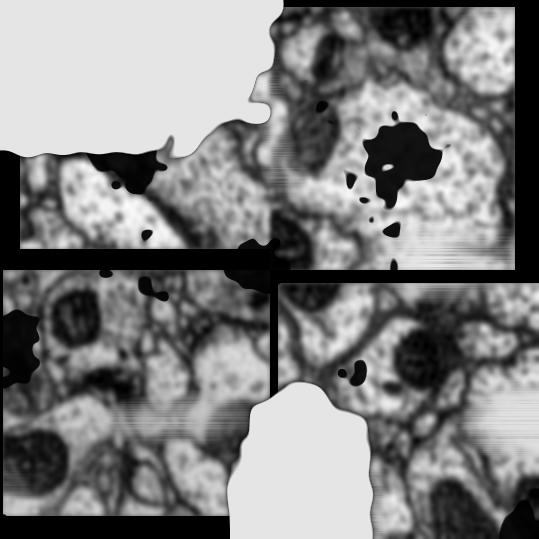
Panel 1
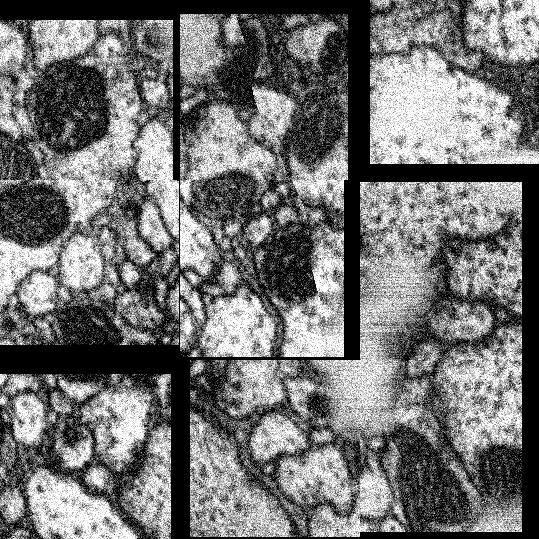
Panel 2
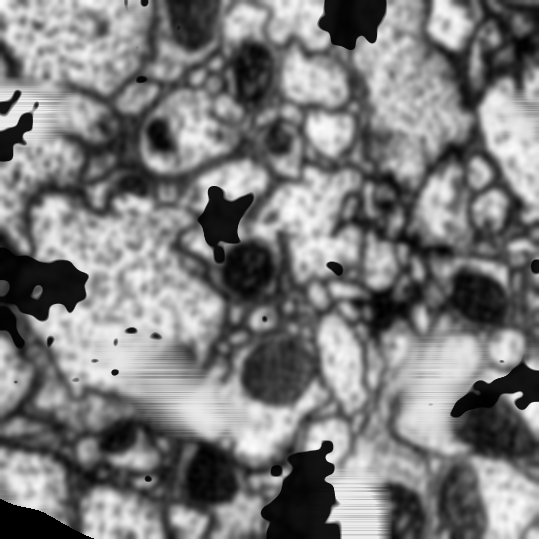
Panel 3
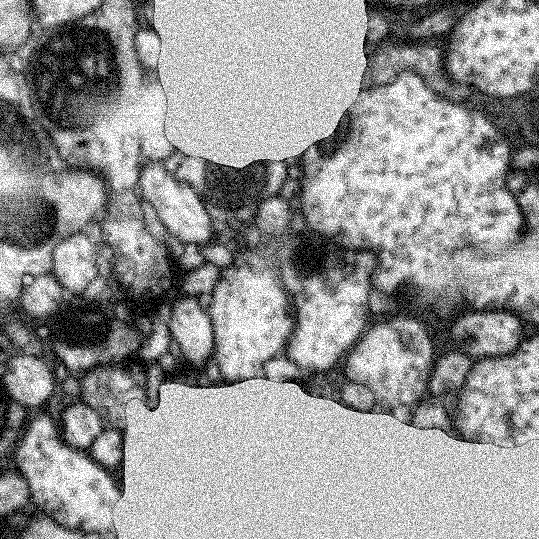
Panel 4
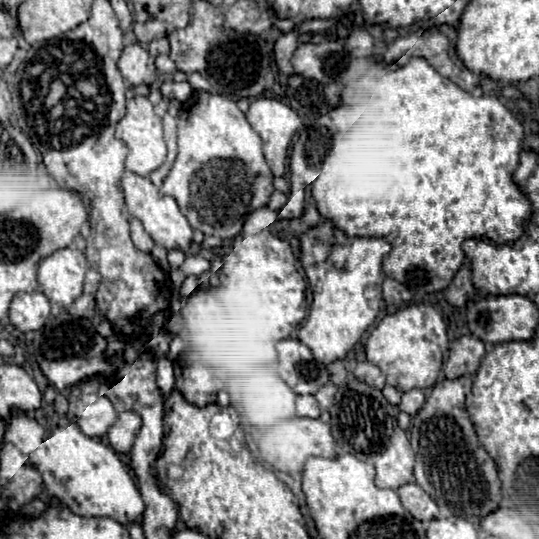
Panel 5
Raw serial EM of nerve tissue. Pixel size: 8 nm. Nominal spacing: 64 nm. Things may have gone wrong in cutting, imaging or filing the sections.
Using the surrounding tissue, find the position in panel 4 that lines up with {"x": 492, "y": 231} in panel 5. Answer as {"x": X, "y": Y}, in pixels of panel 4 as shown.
{"x": 478, "y": 247}

